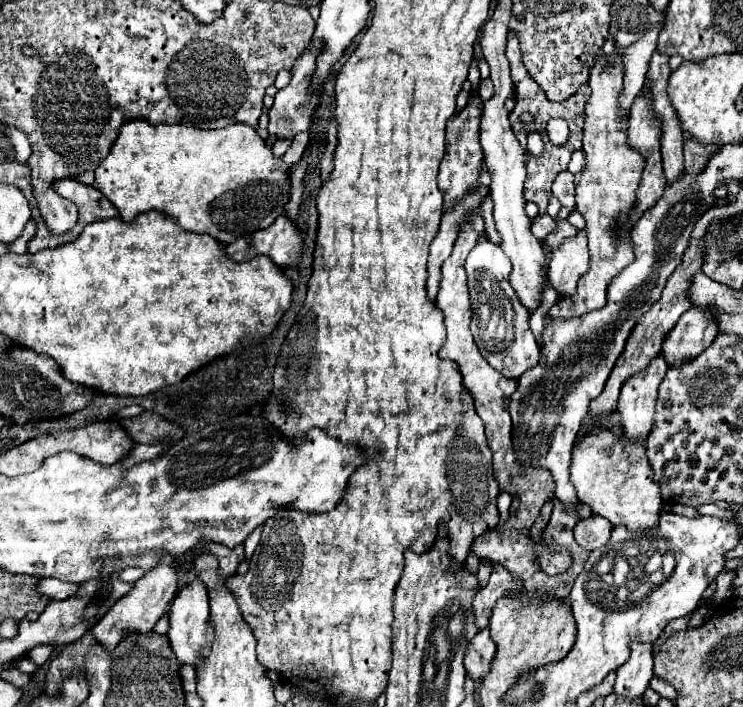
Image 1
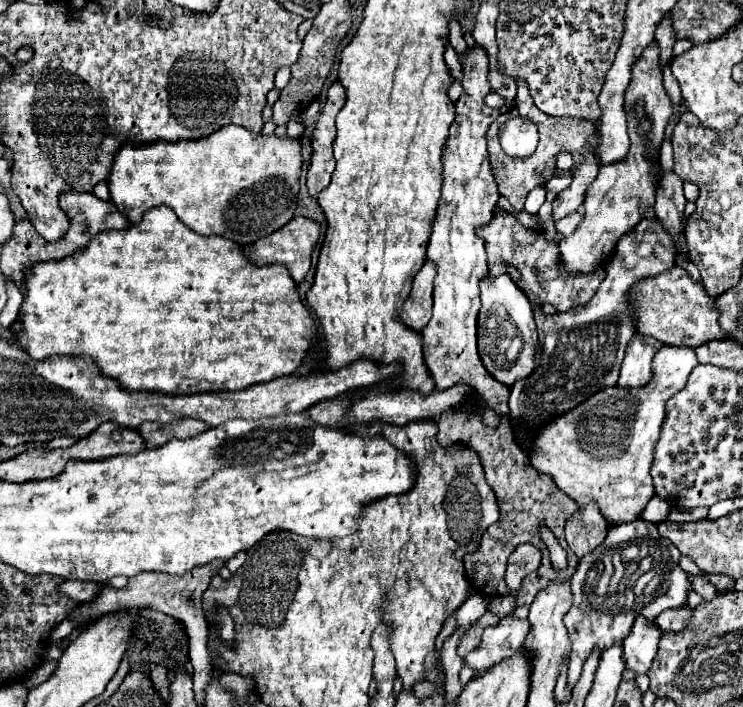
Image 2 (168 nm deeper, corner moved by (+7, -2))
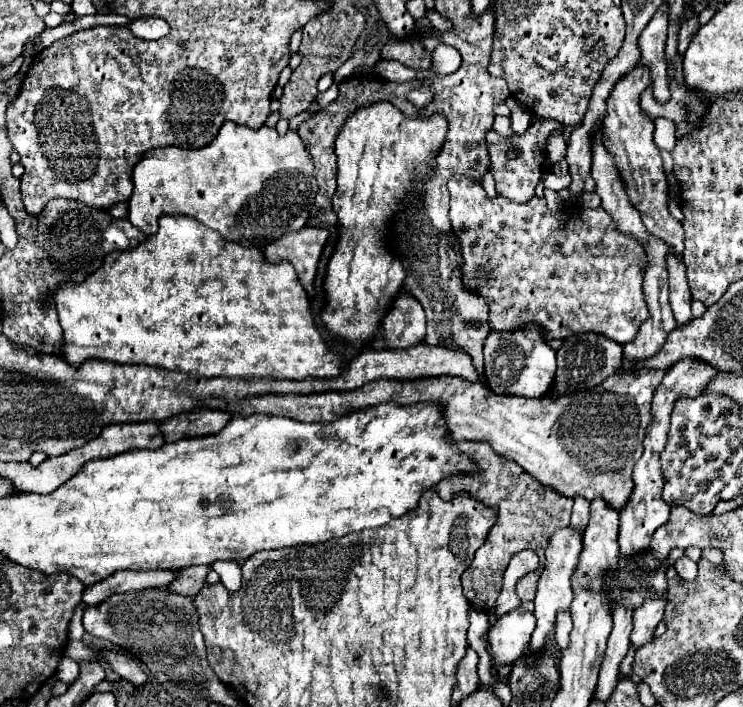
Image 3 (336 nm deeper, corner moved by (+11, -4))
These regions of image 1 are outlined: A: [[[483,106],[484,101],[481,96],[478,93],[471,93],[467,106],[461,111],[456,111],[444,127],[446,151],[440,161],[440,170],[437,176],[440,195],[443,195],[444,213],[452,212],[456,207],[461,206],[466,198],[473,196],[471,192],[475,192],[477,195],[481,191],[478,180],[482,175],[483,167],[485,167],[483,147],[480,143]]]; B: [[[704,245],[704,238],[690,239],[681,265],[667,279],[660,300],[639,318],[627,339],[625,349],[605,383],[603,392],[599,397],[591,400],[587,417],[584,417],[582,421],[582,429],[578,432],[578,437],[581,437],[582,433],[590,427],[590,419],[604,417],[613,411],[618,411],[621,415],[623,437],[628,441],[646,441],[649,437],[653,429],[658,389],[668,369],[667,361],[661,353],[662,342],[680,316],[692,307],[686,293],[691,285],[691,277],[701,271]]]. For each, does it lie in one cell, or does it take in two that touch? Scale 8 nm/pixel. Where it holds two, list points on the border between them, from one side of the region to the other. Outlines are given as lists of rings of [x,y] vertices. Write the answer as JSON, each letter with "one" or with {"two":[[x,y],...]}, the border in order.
{"A":"one","B":{"two":[[660,352],[645,367],[638,371],[636,370],[622,384],[617,398],[616,410]]}}

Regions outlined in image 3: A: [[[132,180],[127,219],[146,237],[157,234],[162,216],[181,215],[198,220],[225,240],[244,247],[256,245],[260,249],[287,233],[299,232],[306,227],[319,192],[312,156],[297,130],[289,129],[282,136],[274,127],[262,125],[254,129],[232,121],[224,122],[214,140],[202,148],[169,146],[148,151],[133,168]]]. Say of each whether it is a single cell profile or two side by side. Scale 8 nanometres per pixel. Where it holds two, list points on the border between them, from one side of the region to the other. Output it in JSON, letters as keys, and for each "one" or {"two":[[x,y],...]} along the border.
{"A":"one"}

